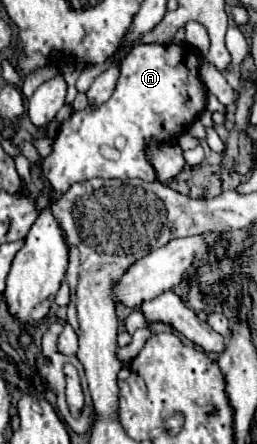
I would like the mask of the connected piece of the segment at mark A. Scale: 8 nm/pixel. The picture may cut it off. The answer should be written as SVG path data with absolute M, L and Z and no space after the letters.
M140 44L134 46L132 52L122 60L120 64L120 76L114 88L114 94L108 102L98 106L96 110L86 108L82 112L74 112L68 122L62 124L58 138L54 142L54 152L46 158L46 178L52 186L50 198L54 194L62 194L62 190L68 190L70 184L86 180L86 178L142 178L152 182L156 178L154 168L150 162L146 162L146 156L142 154L142 146L150 140L164 140L174 142L176 134L182 128L188 128L190 122L198 120L206 106L206 86L202 84L198 72L198 54L190 50L190 46L182 44Z

